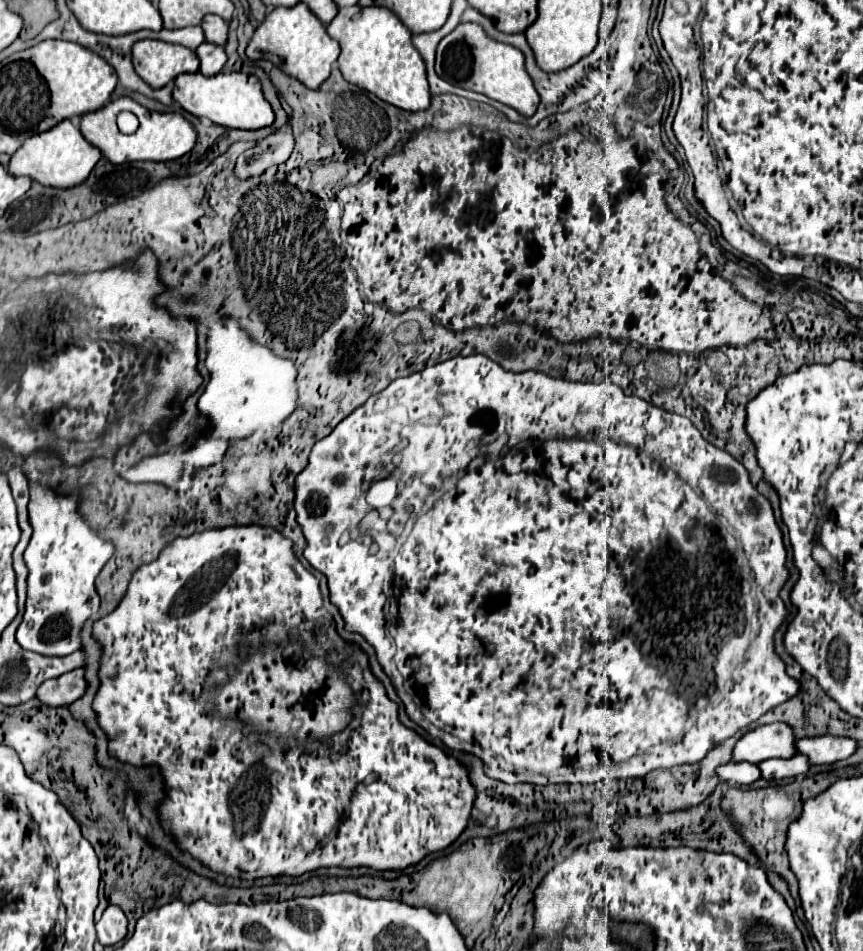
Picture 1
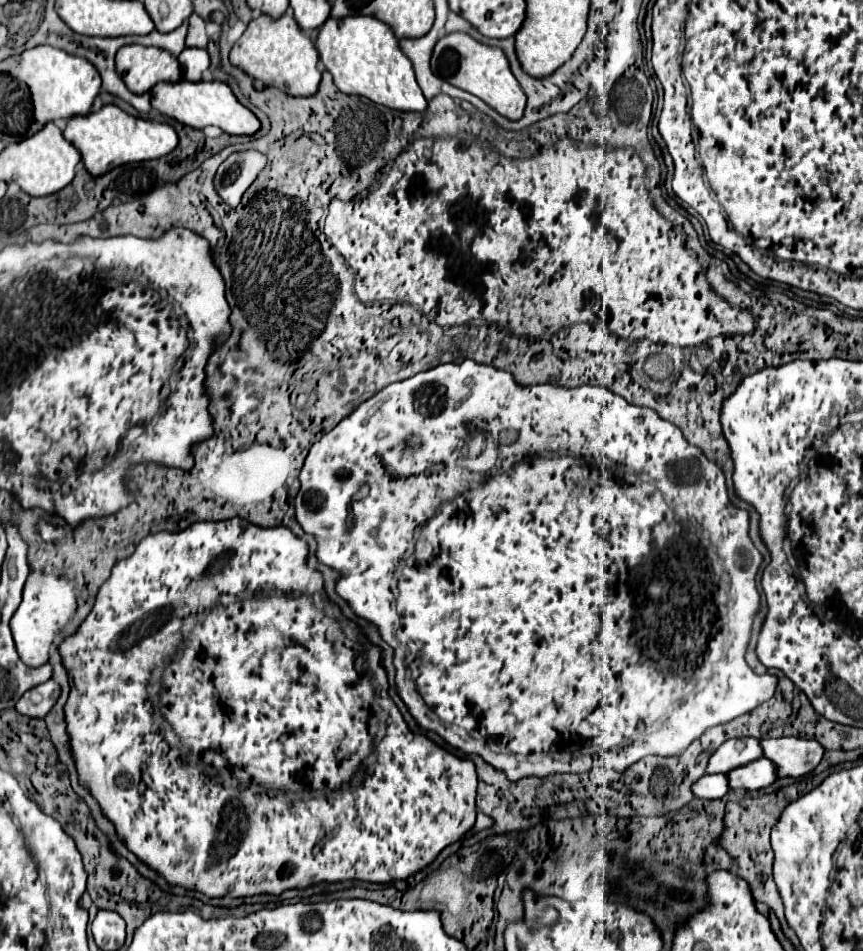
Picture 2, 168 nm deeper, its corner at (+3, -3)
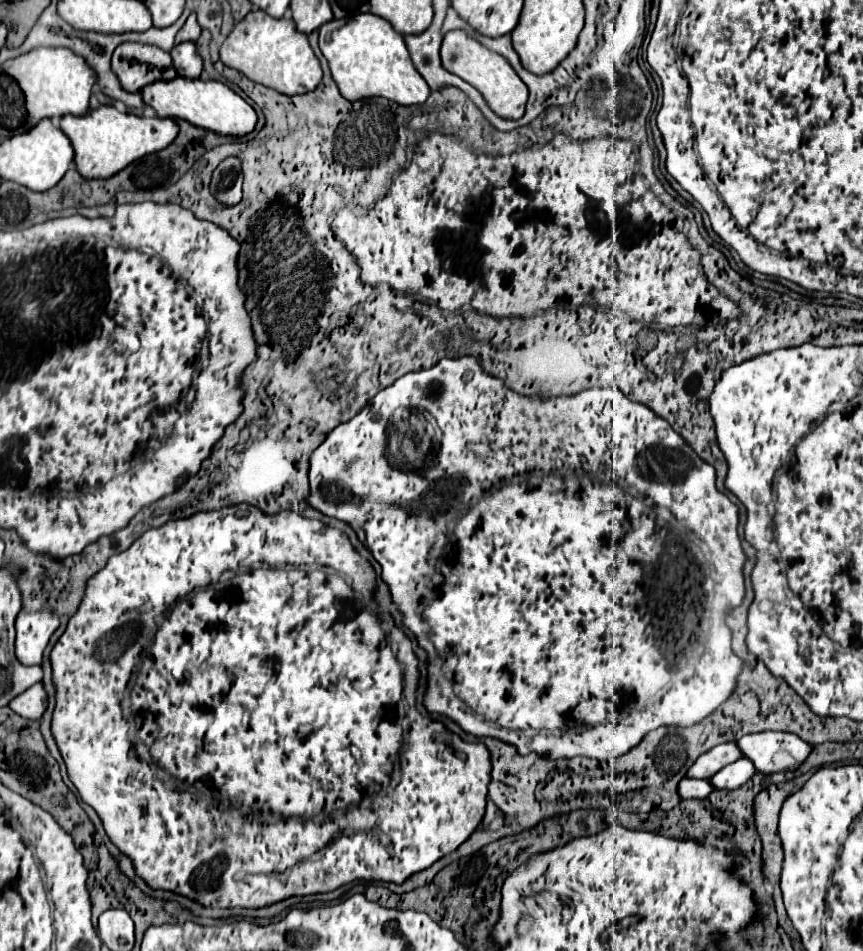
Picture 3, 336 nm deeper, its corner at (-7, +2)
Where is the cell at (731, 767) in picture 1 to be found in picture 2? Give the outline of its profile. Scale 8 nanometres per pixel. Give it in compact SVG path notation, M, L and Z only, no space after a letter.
M715 773L715 775L705 775L693 785L695 797L701 799L721 799L729 791L729 777L725 773Z

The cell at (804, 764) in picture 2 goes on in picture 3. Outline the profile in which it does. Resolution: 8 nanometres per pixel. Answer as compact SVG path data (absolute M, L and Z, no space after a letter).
M757 732L739 738L737 742L743 758L751 760L761 774L795 770L811 752L811 746L789 732Z

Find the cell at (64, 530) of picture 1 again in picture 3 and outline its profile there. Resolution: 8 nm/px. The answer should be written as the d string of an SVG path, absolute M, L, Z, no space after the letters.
M21 612L15 620L15 656L21 664L33 666L41 664L43 650L57 630L59 620L55 614Z

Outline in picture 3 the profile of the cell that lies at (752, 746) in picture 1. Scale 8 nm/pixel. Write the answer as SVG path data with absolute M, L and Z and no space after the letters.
M727 742L727 744L719 744L715 748L711 748L709 752L701 754L697 758L697 762L689 768L687 778L711 778L715 772L719 772L723 766L735 762L739 758L739 752L735 748L735 742Z

